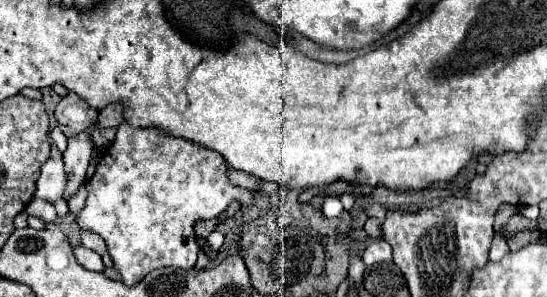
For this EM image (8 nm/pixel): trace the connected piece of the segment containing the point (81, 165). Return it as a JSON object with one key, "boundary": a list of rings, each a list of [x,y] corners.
{"boundary":[[[89,127],[89,131],[81,131],[81,135],[73,135],[63,153],[65,171],[69,175],[65,199],[69,199],[79,189],[79,185],[85,181],[85,173],[87,173],[87,167],[89,167],[89,161],[93,155],[91,129],[93,127]]]}

